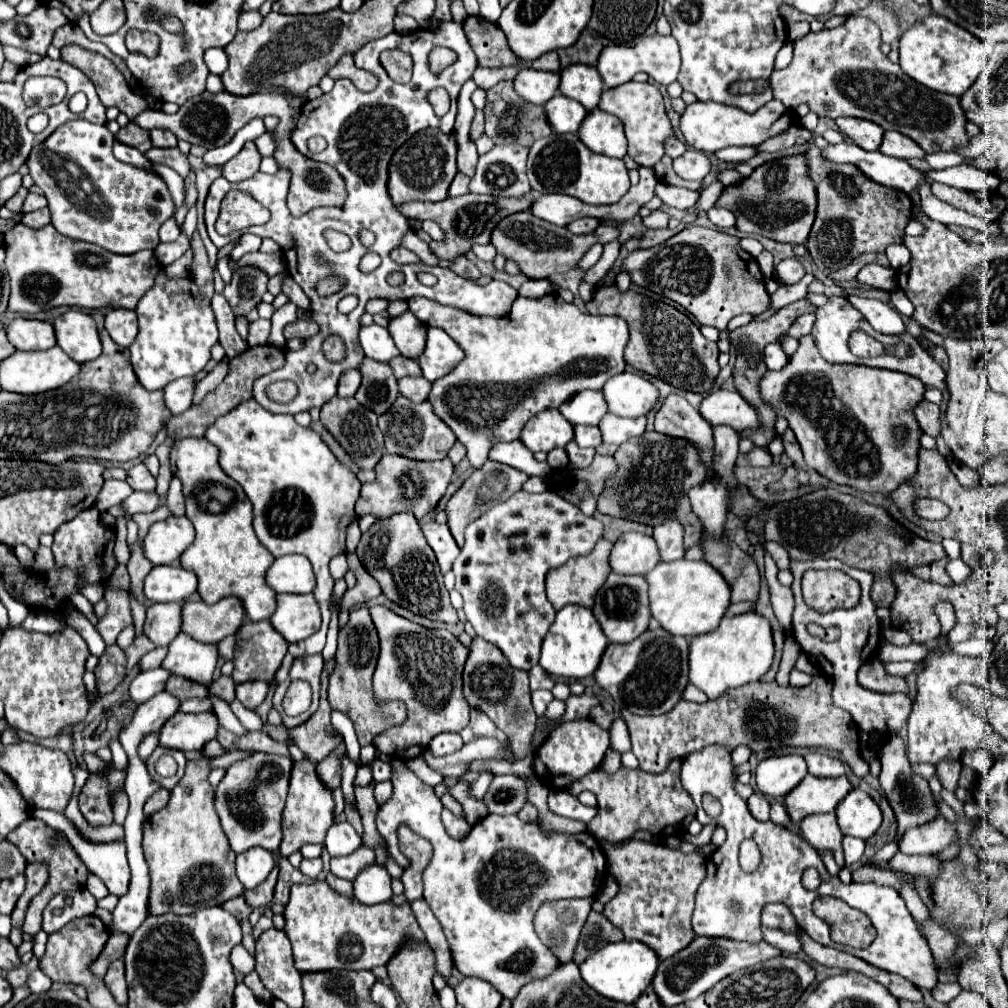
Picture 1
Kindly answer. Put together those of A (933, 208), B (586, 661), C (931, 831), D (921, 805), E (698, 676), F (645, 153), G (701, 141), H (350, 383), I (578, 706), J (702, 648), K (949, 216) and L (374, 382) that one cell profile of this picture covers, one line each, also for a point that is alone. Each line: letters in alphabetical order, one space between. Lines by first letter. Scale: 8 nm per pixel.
A K
B
C
D
E J
F
G
H
I
L

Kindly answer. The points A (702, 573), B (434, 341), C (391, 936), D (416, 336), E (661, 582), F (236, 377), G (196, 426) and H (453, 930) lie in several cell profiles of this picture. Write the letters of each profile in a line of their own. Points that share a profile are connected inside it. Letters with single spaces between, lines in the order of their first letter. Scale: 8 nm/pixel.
A E
B
C
D
F G
H

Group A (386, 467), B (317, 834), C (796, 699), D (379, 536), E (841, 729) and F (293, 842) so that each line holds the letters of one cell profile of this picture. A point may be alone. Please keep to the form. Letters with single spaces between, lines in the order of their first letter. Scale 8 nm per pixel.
A
B F
C E
D

